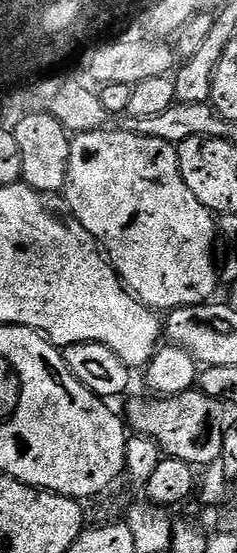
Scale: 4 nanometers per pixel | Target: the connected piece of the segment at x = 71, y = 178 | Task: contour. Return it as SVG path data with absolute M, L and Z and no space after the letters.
M110 131L80 132L71 139L64 189L64 197L70 203L69 211L98 241L99 249L123 284L143 304L155 310L173 310L213 301L214 291L220 288L216 264L214 268L216 216L199 202L192 190L188 190L188 182L184 182L178 165L177 147L160 138Z

